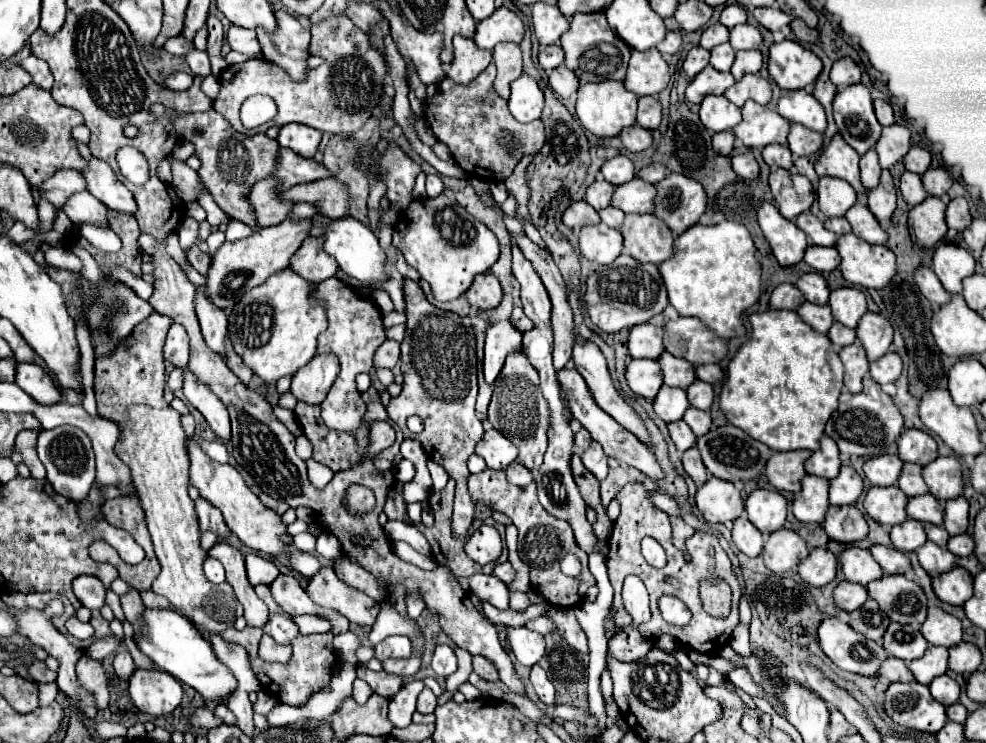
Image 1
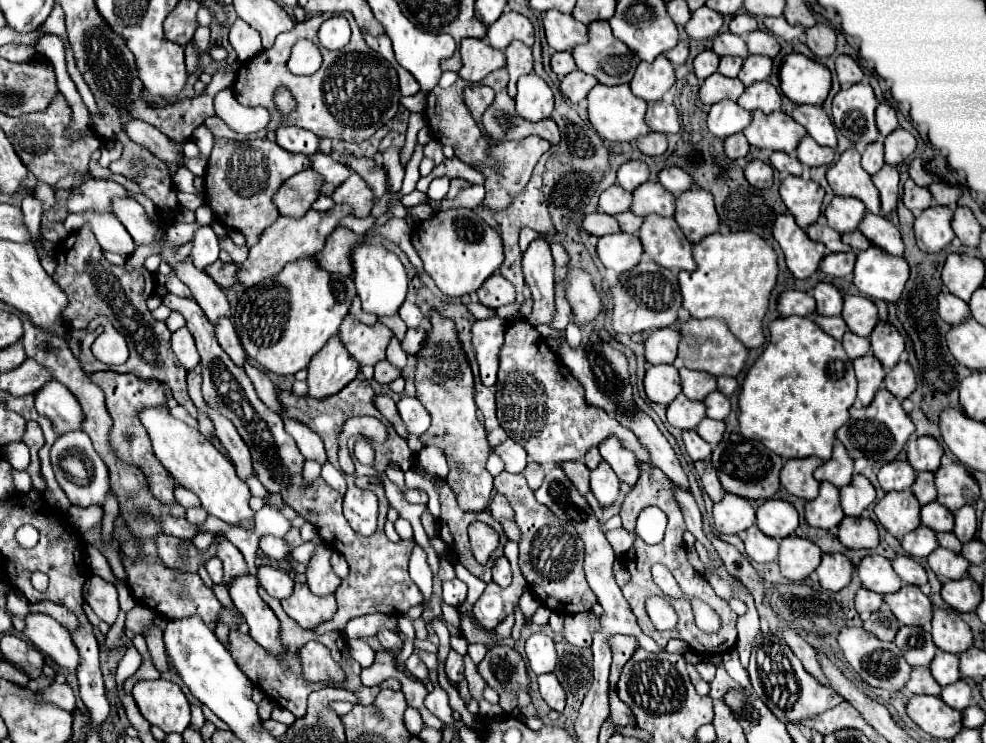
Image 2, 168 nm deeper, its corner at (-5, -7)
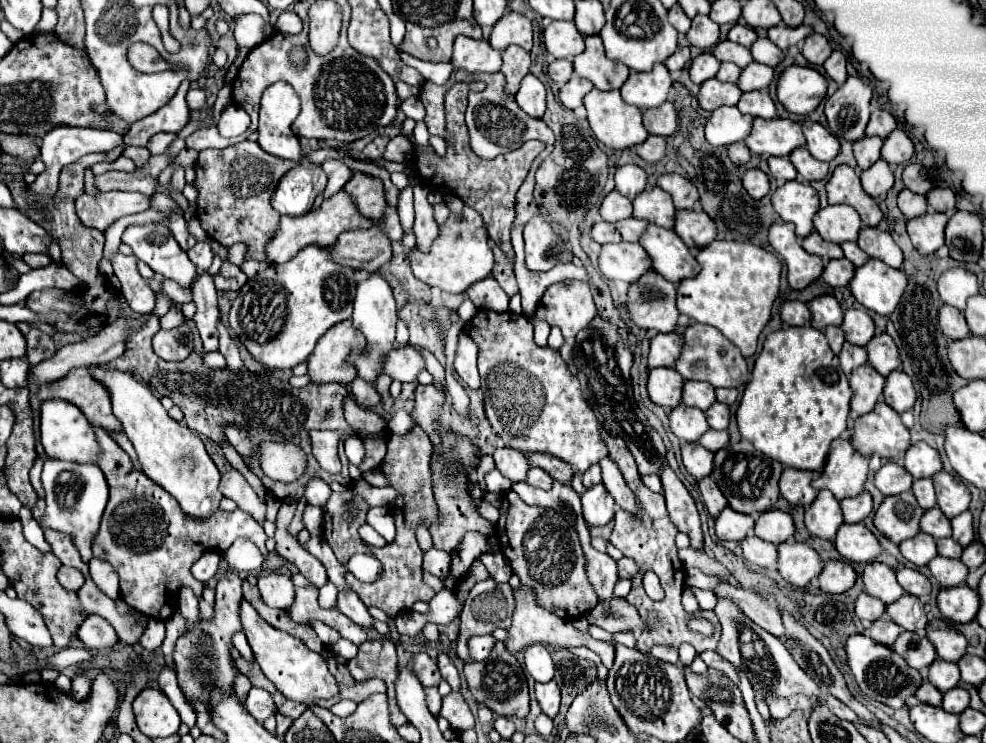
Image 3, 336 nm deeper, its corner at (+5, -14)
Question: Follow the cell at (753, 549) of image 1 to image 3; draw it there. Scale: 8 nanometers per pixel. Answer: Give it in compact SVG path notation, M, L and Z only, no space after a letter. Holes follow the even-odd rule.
M749 532L745 536L745 540L741 542L743 548L743 556L751 566L757 568L775 568L775 560L777 560L777 546L771 542L765 542L761 538L757 538L753 532Z

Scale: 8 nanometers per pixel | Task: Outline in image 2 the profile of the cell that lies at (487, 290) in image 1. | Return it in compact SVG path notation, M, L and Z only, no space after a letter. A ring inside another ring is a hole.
M495 273L483 283L483 287L479 287L477 295L485 307L497 309L515 301L515 287L511 287L501 273Z

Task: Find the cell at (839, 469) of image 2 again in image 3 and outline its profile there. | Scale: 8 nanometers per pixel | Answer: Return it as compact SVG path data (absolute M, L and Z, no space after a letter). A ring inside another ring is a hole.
M837 438L831 442L825 468L817 480L811 482L817 490L831 490L839 500L857 496L863 492L863 484L869 472L869 456L861 456L851 450L849 440Z

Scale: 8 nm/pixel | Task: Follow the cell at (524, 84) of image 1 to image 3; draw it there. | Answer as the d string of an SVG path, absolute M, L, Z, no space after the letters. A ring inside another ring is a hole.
M527 74L523 78L515 100L519 108L533 118L541 118L545 114L545 86L533 74Z

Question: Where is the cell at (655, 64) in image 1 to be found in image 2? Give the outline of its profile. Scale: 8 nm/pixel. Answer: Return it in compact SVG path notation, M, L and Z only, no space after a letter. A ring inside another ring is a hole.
M659 55L653 63L639 63L631 81L631 91L645 101L659 101L673 87L673 83L675 75L671 71L671 63L665 55Z

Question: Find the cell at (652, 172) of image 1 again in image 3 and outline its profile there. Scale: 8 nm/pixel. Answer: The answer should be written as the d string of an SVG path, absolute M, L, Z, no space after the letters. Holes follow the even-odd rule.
M663 174L657 178L657 186L665 190L671 198L675 208L695 208L699 194L697 188L681 174Z

